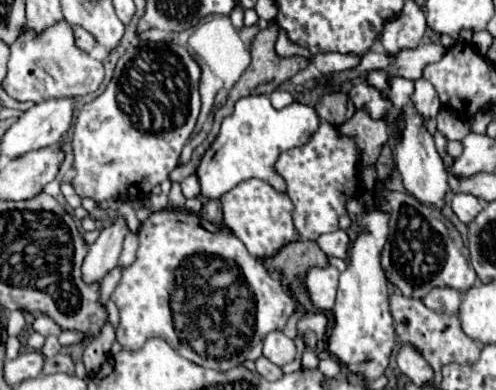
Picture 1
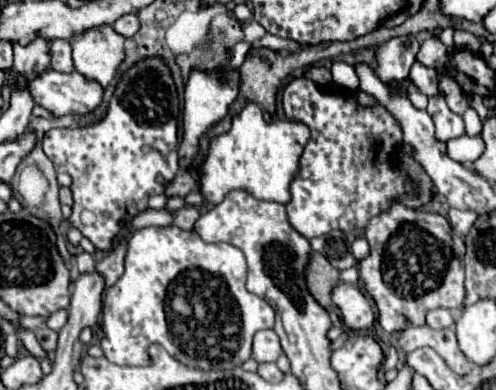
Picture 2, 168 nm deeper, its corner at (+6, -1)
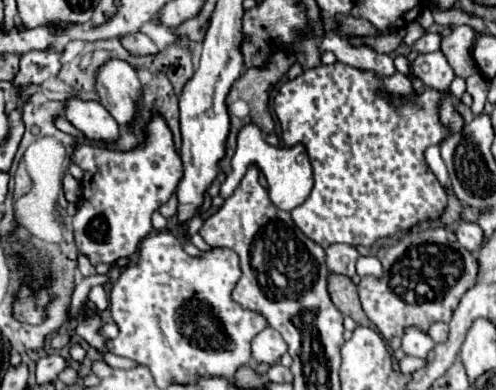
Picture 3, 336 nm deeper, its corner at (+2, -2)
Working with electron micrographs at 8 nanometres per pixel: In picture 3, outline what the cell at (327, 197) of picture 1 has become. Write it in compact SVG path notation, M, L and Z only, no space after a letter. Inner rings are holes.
M336 62L332 66L318 66L318 68L306 70L298 78L288 80L278 90L278 96L276 96L278 100L274 98L274 110L276 110L278 120L280 120L280 126L282 126L282 144L298 144L298 142L302 142L306 146L306 152L308 152L310 164L312 164L312 172L314 172L314 190L310 192L310 196L306 198L304 204L300 204L298 208L292 210L292 220L294 220L294 224L310 240L314 240L316 244L320 244L324 248L328 244L334 244L334 242L346 242L346 244L352 244L352 246L362 244L362 246L368 248L378 238L386 238L386 236L390 236L394 232L406 232L406 230L410 230L414 224L418 224L422 220L436 220L442 214L444 206L446 206L446 192L444 192L444 188L440 188L440 182L436 180L436 176L430 172L428 164L424 162L424 150L428 146L444 140L444 136L446 136L446 128L438 120L438 100L440 100L440 92L438 90L426 90L424 94L420 94L420 96L414 98L414 104L412 106L392 108L386 98L376 96L376 90L378 88L382 88L384 92L390 92L390 94L414 94L412 84L410 84L410 76L402 76L400 72L396 72L392 78L380 78L380 76L376 76L372 72L362 72L362 70L356 70L356 68L346 66L342 62Z

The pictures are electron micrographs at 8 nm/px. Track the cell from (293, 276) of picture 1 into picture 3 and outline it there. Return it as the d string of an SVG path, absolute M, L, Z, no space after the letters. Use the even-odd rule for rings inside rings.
M330 274L328 276L328 294L334 302L334 306L344 314L354 318L356 324L360 326L370 326L374 328L374 324L368 320L368 316L362 312L360 308L360 300L358 300L358 290L354 286L354 282L348 276L342 274Z

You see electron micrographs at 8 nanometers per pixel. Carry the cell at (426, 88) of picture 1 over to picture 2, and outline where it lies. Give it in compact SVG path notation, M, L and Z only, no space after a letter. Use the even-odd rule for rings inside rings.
M414 61L412 69L410 69L410 79L414 81L414 85L428 97L438 95L438 73L436 69L418 65L418 61Z

